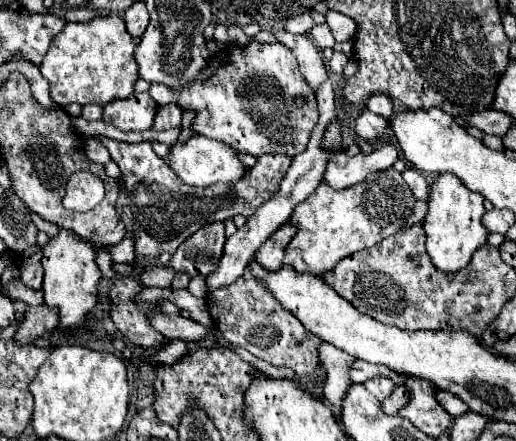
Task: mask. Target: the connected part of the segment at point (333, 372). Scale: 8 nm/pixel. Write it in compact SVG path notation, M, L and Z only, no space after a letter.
M320 343L318 347L318 357L320 357L320 367L328 371L326 385L324 385L324 399L332 403L332 411L338 417L340 413L340 397L344 397L344 391L352 385L350 381L350 365L352 357L344 351L336 351L336 347Z

